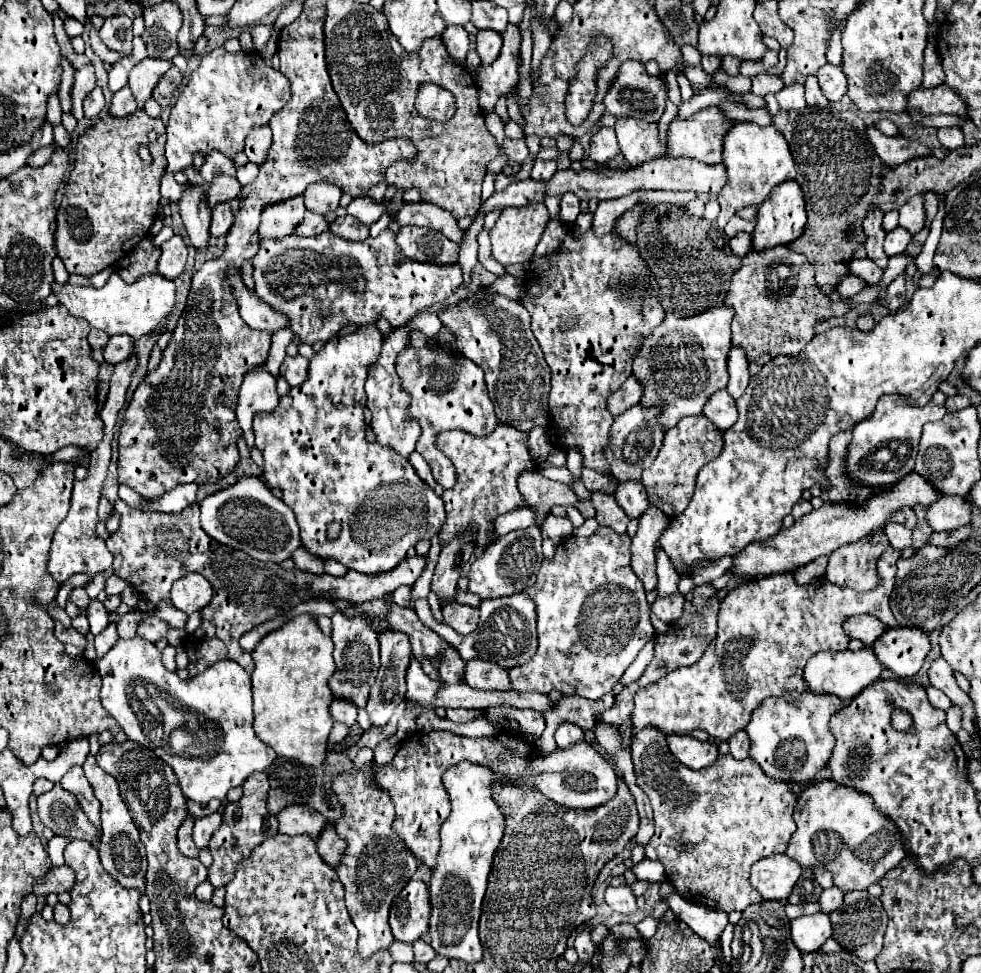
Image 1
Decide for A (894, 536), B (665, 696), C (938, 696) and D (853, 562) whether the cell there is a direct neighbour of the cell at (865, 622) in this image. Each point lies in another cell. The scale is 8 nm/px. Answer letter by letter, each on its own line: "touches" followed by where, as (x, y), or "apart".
A: apart
B: touches (861, 614)
C: apart
D: apart

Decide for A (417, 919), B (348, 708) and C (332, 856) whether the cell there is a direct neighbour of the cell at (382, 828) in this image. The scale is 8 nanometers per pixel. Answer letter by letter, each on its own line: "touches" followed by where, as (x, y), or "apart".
A: touches (390, 907)
B: apart
C: touches (344, 840)

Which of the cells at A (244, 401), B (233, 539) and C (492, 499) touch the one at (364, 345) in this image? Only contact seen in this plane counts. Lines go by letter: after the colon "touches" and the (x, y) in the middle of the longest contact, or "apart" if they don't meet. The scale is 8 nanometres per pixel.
A: touches (256, 414)
B: touches (294, 518)
C: touches (445, 516)

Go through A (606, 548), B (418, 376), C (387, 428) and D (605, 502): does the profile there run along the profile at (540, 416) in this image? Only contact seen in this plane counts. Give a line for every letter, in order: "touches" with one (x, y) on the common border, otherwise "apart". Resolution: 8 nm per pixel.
A: apart
B: touches (484, 380)
C: touches (439, 319)
D: apart

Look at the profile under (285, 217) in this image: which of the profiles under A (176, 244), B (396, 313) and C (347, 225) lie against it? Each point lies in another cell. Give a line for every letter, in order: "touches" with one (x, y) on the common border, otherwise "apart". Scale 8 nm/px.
A: apart
B: touches (275, 238)
C: apart

